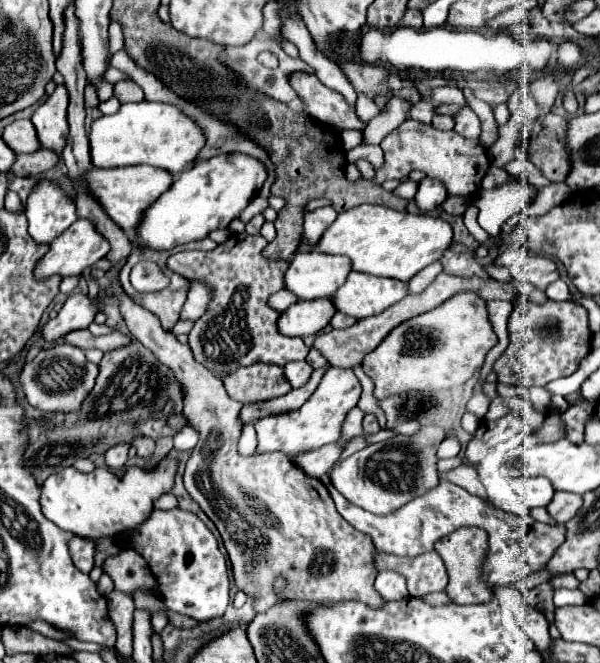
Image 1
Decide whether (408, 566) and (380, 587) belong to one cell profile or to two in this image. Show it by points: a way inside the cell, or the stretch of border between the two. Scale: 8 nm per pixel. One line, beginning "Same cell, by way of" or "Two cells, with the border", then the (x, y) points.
Two cells, with the border (378, 572), (391, 570), (392, 572), (400, 573), (406, 579), (406, 586), (410, 596)

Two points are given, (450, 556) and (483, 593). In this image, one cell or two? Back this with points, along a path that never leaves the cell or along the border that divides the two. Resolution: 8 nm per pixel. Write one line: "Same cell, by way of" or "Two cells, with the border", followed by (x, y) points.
Same cell, by way of (468, 573)

